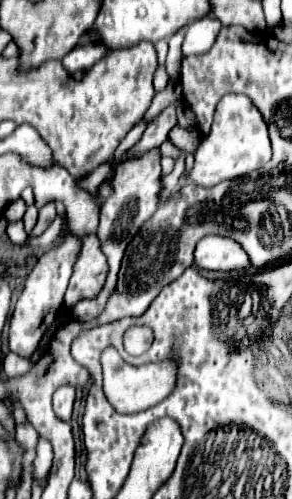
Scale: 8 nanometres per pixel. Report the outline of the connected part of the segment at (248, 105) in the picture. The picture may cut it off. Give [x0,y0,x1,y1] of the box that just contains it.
[189,93,271,187]

